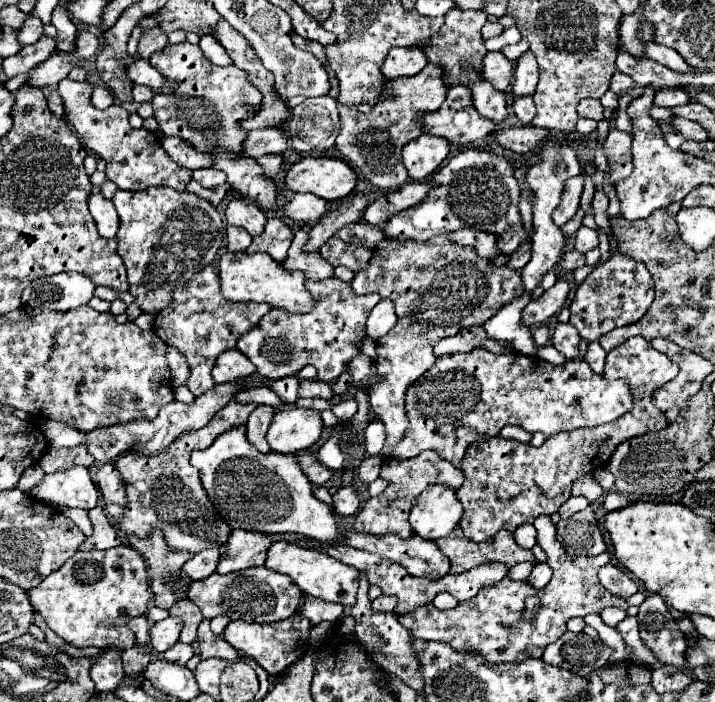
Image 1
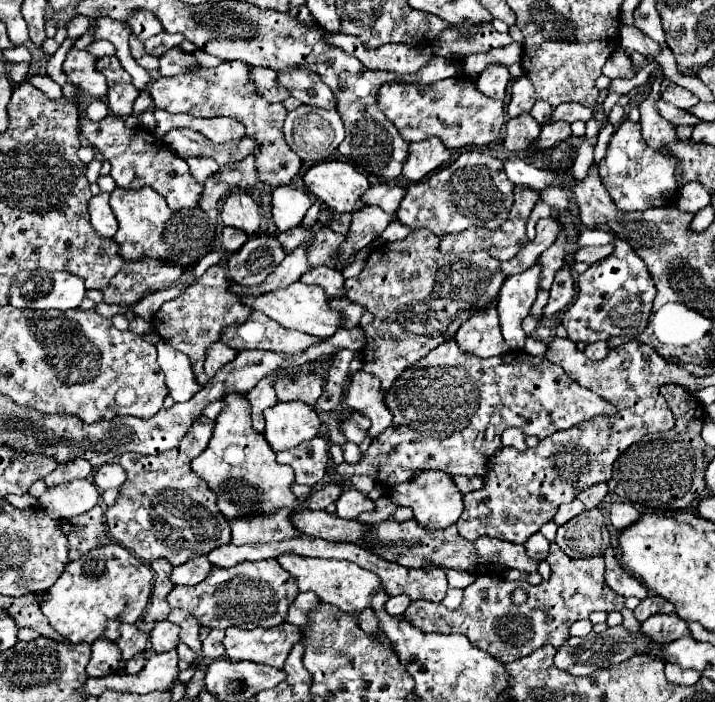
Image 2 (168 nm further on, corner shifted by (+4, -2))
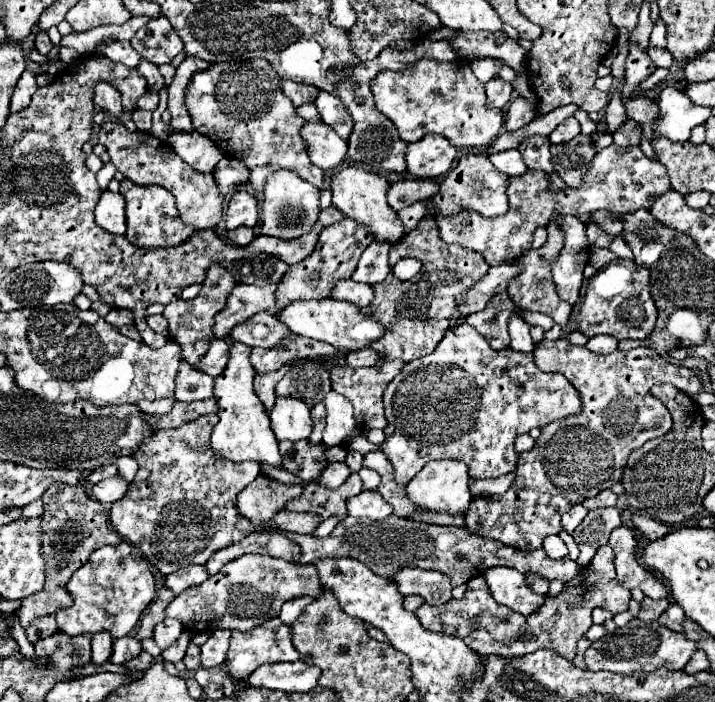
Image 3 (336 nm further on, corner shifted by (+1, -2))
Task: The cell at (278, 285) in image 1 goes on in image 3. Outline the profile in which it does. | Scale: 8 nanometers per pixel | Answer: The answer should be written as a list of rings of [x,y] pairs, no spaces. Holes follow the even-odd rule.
[[[320,299],[320,301],[294,301],[284,311],[276,315],[288,329],[296,335],[318,339],[324,343],[330,343],[332,347],[352,353],[360,349],[370,349],[374,341],[378,341],[380,335],[384,335],[384,327],[372,319],[370,315],[362,315],[360,309],[356,309],[348,301],[338,299]]]

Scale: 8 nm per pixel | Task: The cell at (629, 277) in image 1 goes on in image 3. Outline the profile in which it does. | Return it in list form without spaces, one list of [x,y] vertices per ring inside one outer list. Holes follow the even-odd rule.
[[[618,259],[590,279],[578,313],[578,329],[588,337],[606,333],[616,339],[646,339],[654,329],[656,315],[658,309],[650,297],[648,269],[638,267],[634,261]]]

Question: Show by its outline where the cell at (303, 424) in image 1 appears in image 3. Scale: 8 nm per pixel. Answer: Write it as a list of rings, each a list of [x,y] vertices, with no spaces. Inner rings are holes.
[[[292,397],[276,399],[276,403],[270,411],[270,421],[272,421],[272,431],[278,441],[308,439],[308,435],[312,431],[310,409],[304,405],[304,401],[292,399]]]

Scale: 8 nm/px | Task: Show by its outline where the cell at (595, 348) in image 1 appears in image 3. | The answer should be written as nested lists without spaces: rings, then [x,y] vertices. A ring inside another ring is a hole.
[[[596,335],[586,343],[586,347],[594,353],[606,355],[606,353],[612,353],[618,349],[618,341],[614,337],[608,337],[608,335]]]

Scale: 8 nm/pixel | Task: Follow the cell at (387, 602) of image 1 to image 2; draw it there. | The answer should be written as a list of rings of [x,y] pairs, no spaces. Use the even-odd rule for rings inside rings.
[[[397,595],[397,597],[389,597],[385,603],[385,609],[389,615],[401,615],[407,607],[409,607],[411,599],[405,595]]]

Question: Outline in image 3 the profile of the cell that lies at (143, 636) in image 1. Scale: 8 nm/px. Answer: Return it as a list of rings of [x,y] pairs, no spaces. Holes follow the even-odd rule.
[[[132,635],[122,637],[122,639],[114,639],[112,663],[124,663],[128,659],[134,659],[140,651],[142,651],[142,643],[138,643]]]

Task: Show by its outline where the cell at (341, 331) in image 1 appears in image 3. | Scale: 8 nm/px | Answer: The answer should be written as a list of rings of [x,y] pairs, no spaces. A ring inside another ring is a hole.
[[[266,311],[236,325],[230,333],[234,341],[242,341],[250,347],[274,347],[288,335],[290,335],[288,327]]]

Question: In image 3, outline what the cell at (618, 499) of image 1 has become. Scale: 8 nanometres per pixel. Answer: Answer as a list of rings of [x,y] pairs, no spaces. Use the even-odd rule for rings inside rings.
[[[634,515],[632,517],[632,527],[636,531],[640,531],[644,537],[648,537],[650,541],[660,539],[660,537],[664,537],[668,533],[668,527],[664,523],[656,521],[652,517],[644,517],[644,515]]]

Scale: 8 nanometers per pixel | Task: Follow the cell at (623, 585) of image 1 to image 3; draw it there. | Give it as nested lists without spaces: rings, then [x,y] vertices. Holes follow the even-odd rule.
[[[628,525],[616,527],[610,533],[610,547],[616,553],[616,561],[614,563],[616,563],[618,581],[626,589],[634,589],[634,587],[642,589],[644,595],[650,597],[650,599],[666,599],[668,597],[668,587],[664,585],[664,581],[654,577],[636,559],[638,541],[640,541],[640,535]]]

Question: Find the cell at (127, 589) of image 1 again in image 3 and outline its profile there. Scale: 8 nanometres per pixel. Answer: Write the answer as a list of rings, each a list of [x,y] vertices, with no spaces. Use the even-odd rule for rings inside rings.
[[[130,543],[116,547],[100,547],[92,553],[88,563],[76,571],[66,585],[74,599],[74,605],[56,613],[58,629],[66,635],[110,631],[112,637],[126,637],[136,627],[142,611],[156,595],[156,581],[148,563],[140,557],[140,551]]]

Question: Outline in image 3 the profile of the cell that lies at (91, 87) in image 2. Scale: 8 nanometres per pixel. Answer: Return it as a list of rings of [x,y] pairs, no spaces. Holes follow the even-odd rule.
[[[98,83],[96,91],[94,91],[94,103],[96,107],[100,107],[102,111],[108,111],[112,117],[116,117],[122,125],[126,125],[130,131],[136,131],[136,125],[132,121],[132,113],[124,111],[122,101],[120,101],[120,93],[110,85],[110,83]]]

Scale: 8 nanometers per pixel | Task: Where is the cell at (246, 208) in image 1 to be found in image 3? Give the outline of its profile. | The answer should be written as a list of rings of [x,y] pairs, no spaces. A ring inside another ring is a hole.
[[[246,191],[232,195],[226,211],[226,227],[256,227],[258,225],[258,201]]]

